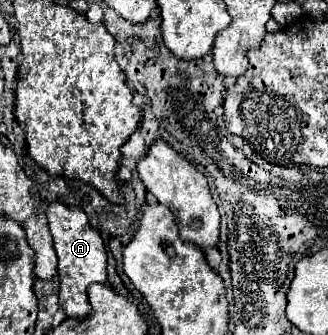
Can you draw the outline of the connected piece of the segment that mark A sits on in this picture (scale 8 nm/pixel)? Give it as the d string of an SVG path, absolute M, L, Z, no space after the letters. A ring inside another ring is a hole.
M52 201L46 209L50 223L50 233L54 237L54 247L58 255L58 303L68 317L82 319L90 313L90 303L86 289L90 283L106 283L106 249L100 233L90 225L86 213L78 207L68 207L64 203Z

